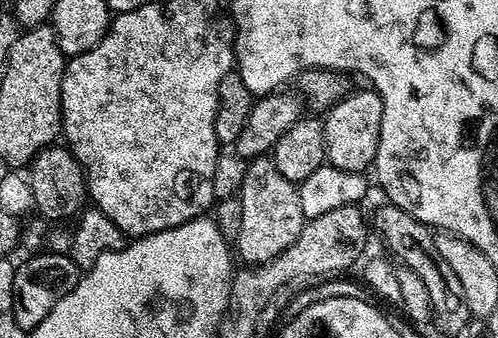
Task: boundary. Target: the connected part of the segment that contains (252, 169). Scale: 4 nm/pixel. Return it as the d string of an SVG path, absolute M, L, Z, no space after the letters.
M260 156L248 161L245 180L237 195L242 207L241 232L237 241L237 254L247 264L268 262L277 257L297 236L301 236L304 224L301 212L299 188L296 183L285 180L281 172L277 172L274 157Z

